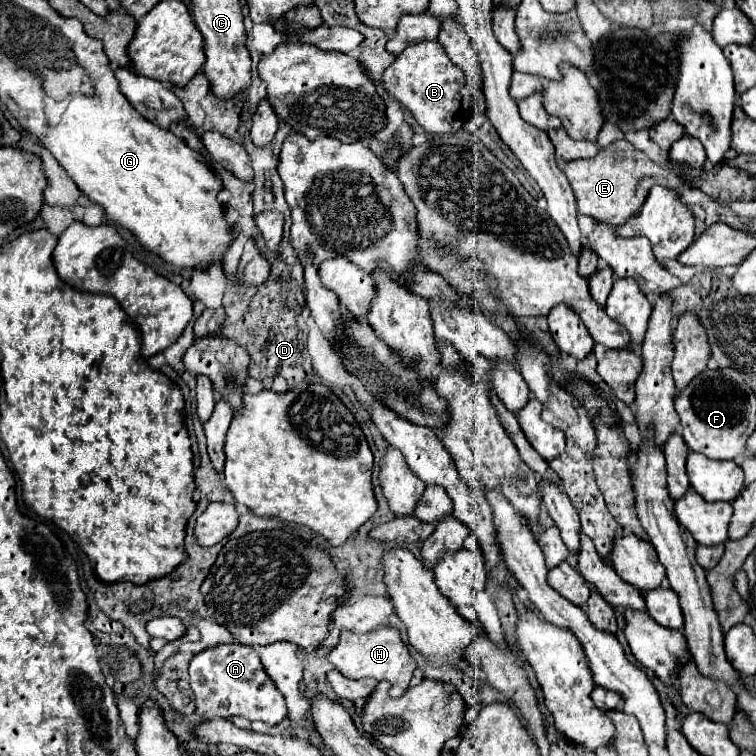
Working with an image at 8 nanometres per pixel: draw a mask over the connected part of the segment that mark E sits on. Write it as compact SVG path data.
M625 139L603 147L601 153L593 159L569 161L563 167L563 173L575 191L577 213L589 215L589 217L593 217L601 223L613 225L613 227L625 223L643 205L643 201L653 185L661 185L667 189L677 189L677 187L685 185L685 179L681 173L653 163L643 151L635 149Z

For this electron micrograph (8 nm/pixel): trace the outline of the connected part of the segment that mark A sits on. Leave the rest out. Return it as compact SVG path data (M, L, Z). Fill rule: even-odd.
M239 643L209 647L191 659L189 677L191 689L195 693L197 713L207 713L209 719L241 715L249 721L259 719L269 725L277 725L287 717L285 699L281 697L273 681L265 677L265 671L261 669L261 661L253 647Z

